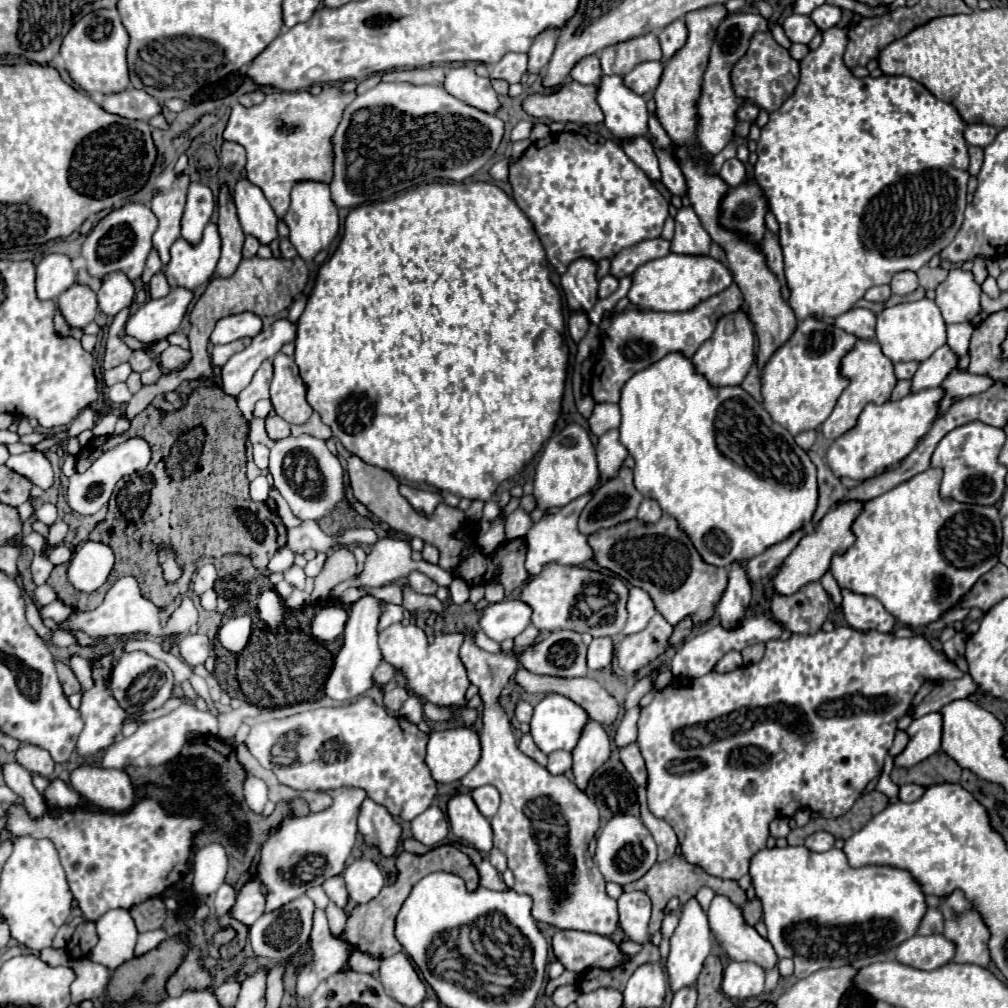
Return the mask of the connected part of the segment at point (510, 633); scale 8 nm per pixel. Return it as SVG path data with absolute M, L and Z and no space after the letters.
M507 598L503 602L489 604L481 612L479 624L489 638L503 642L505 638L515 638L517 634L521 634L531 624L531 614L533 608L529 608L529 604L519 598Z

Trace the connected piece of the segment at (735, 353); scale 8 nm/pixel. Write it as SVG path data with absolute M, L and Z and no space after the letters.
M739 308L733 314L733 320L735 320L735 332L733 334L727 334L725 332L727 316L723 316L717 322L717 328L715 328L713 336L709 340L705 340L705 344L701 344L701 348L693 356L695 370L701 372L701 374L705 374L705 378L713 386L737 386L737 384L741 384L743 378L747 376L749 368L755 362L755 352L753 352L755 332L753 332L753 322L749 320L749 314L743 308Z

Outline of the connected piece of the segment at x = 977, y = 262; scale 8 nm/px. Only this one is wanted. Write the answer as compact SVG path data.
M984 258L974 259L972 270L975 280L981 284L988 276Z

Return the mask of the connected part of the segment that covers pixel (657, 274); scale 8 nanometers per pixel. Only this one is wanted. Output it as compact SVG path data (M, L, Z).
M667 254L663 258L651 260L639 266L633 272L633 286L629 290L629 300L643 310L657 312L687 312L697 304L715 296L733 284L731 270L713 256L685 256L685 254Z

